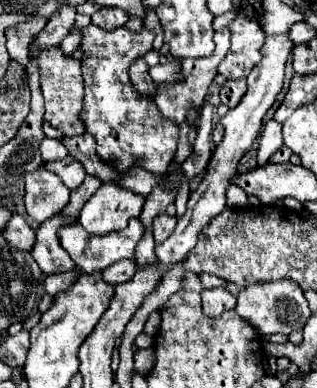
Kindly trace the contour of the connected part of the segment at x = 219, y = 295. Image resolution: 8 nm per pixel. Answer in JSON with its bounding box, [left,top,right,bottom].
[201,288,235,316]

